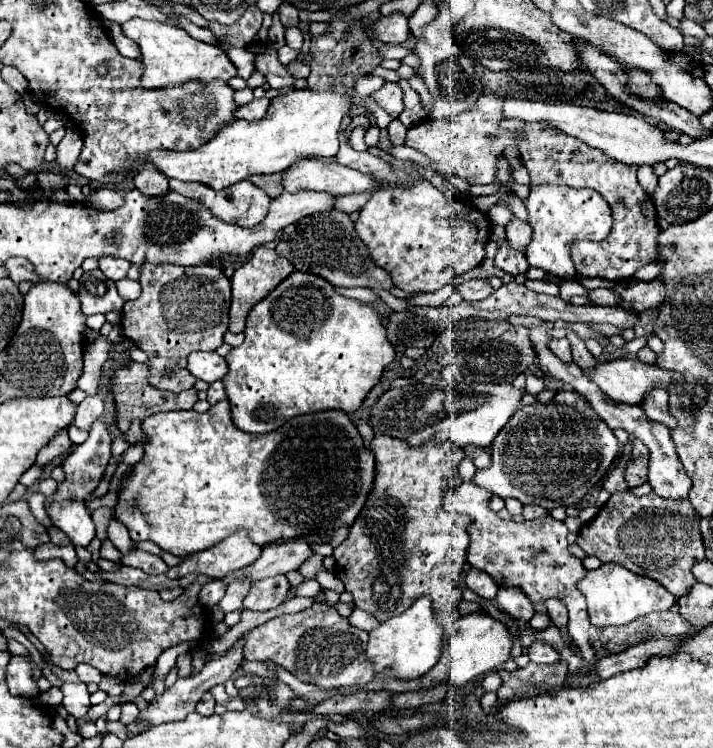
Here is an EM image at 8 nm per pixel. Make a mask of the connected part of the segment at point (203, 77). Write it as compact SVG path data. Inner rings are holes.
M132 18L122 24L122 32L140 46L142 64L144 64L144 74L142 74L144 88L158 90L158 88L168 88L168 86L182 86L184 82L190 82L190 80L200 80L204 84L212 80L228 82L230 78L238 74L236 66L228 60L222 48L194 40L188 32L172 24Z

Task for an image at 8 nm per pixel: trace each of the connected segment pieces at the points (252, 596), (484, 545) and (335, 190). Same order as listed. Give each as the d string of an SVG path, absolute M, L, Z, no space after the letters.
M272 576L254 582L252 592L244 600L244 608L248 610L270 610L280 606L290 592L290 582L286 576Z
M462 482L458 488L450 490L444 496L444 510L470 516L470 548L468 548L468 564L490 574L498 584L516 586L526 592L532 602L542 602L548 598L560 598L568 608L568 634L572 634L574 642L580 648L582 658L588 664L594 664L594 650L590 646L590 620L586 614L586 600L576 588L576 584L586 576L586 568L582 562L568 552L568 528L564 522L554 520L550 514L544 514L536 520L514 522L502 520L496 512L490 510L490 492L476 488L472 482Z
M300 158L282 174L286 192L314 190L334 196L376 190L376 180L368 174L356 172L338 162L322 162L318 158Z

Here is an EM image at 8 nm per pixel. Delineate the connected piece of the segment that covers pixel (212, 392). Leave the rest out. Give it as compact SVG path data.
M220 380L212 382L210 388L208 388L208 402L210 402L210 404L216 404L216 402L220 402L220 400L224 400L224 398L226 398L226 394L224 394L224 384L222 384Z

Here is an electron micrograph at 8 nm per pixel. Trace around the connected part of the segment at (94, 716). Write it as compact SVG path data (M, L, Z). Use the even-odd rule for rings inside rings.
M106 698L102 704L98 704L98 706L92 706L82 718L78 718L78 722L82 720L82 722L96 722L98 718L102 718L106 712L108 712L108 708L114 704L114 700L112 698Z

